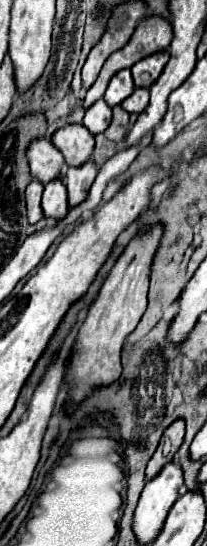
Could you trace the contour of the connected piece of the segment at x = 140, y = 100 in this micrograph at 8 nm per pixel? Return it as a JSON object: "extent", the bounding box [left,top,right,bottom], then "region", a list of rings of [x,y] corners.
{"extent":[121,87,149,113],"region":[[[135,87],[135,91],[125,99],[125,103],[121,103],[121,107],[129,113],[141,113],[143,107],[147,107],[147,103],[149,103],[149,89]]]}

